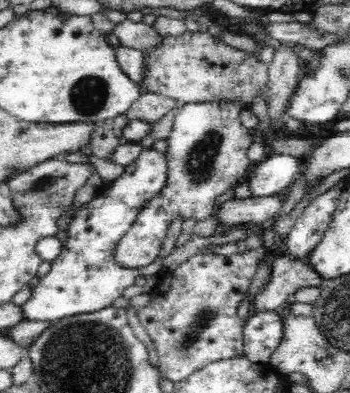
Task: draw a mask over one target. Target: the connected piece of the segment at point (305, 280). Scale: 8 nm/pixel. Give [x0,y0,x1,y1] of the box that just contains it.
[251,255,323,313]

